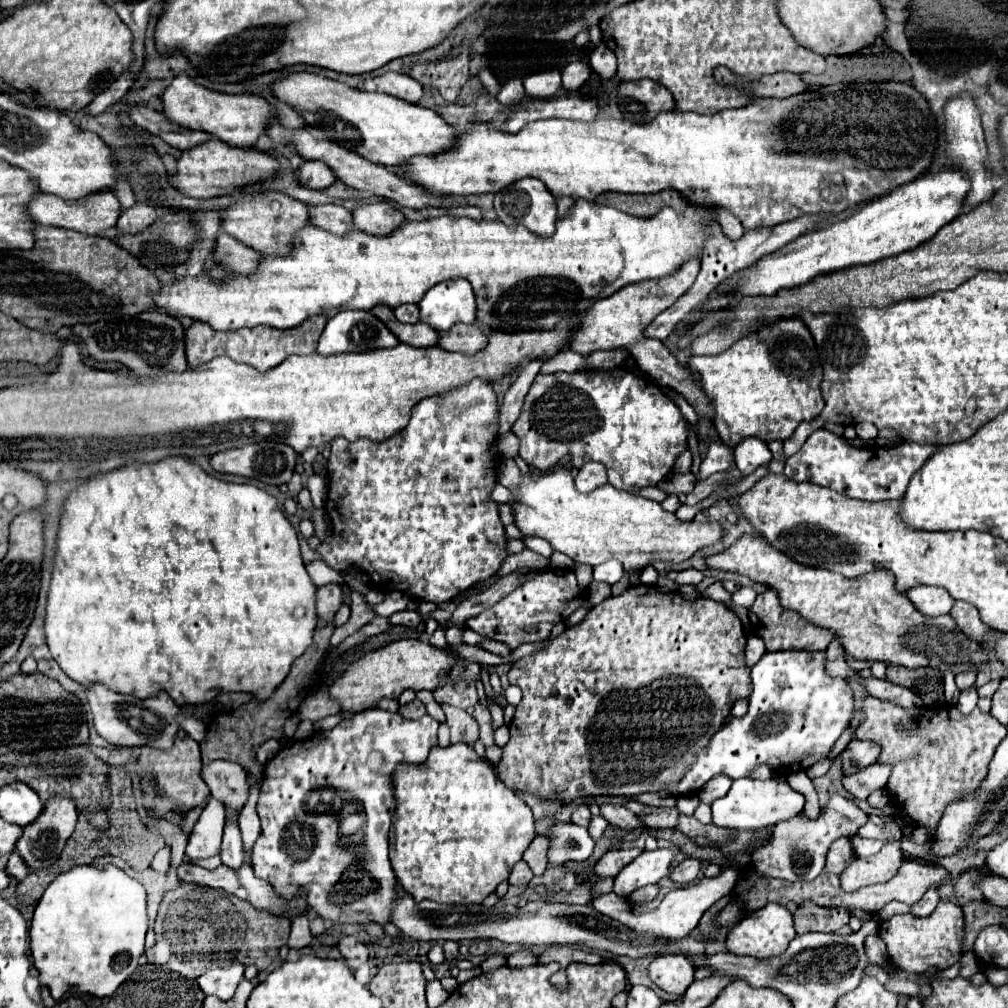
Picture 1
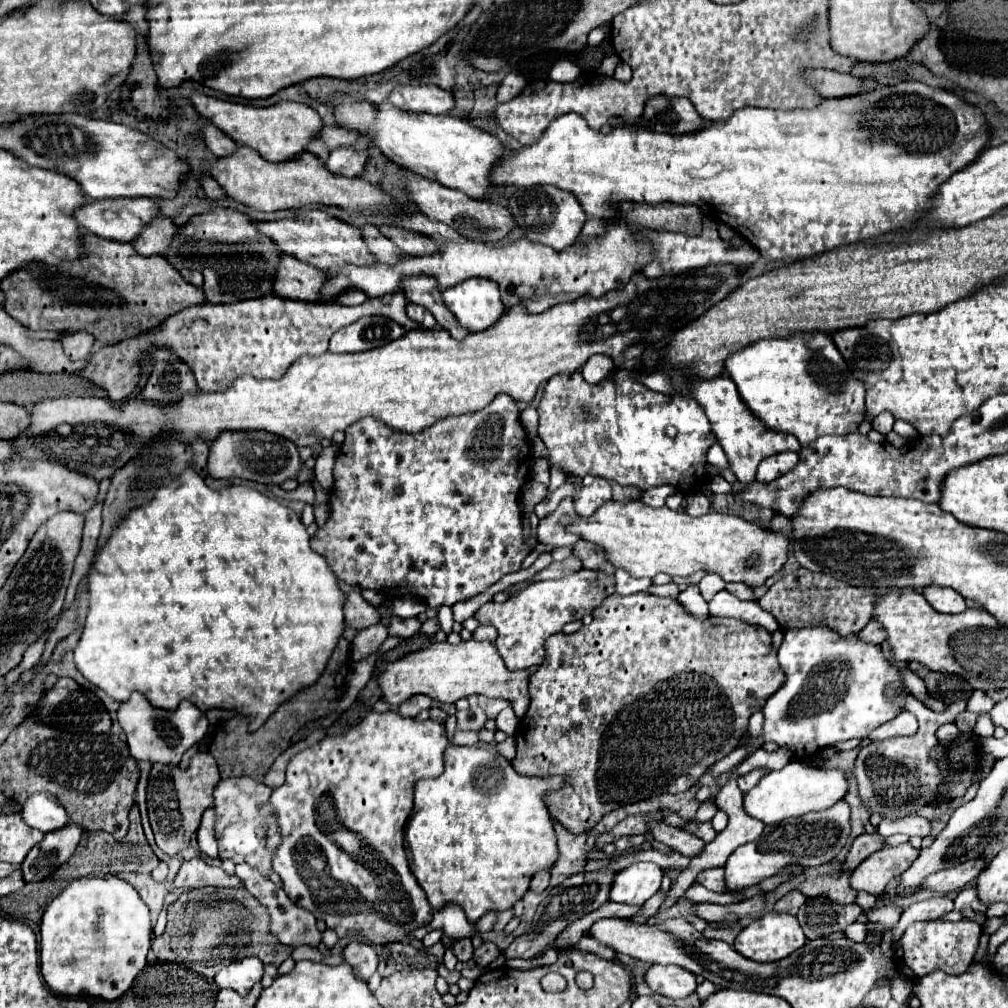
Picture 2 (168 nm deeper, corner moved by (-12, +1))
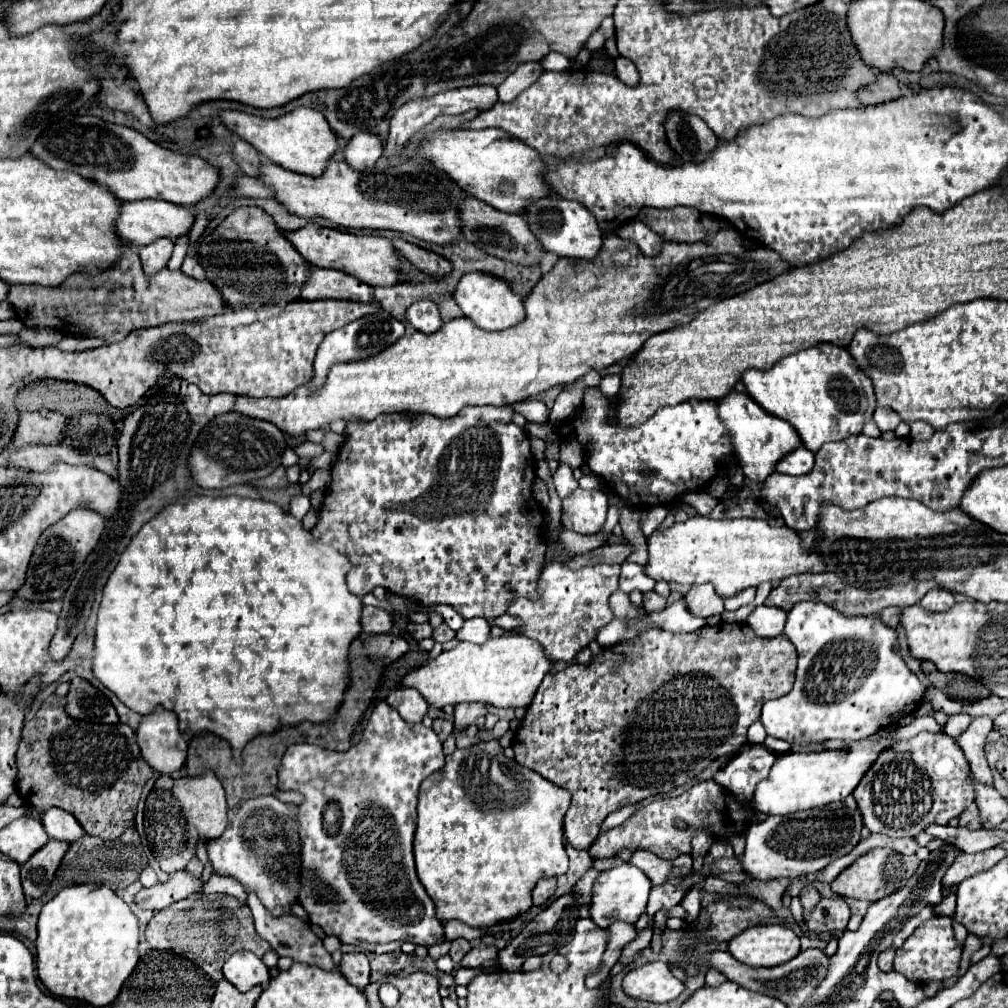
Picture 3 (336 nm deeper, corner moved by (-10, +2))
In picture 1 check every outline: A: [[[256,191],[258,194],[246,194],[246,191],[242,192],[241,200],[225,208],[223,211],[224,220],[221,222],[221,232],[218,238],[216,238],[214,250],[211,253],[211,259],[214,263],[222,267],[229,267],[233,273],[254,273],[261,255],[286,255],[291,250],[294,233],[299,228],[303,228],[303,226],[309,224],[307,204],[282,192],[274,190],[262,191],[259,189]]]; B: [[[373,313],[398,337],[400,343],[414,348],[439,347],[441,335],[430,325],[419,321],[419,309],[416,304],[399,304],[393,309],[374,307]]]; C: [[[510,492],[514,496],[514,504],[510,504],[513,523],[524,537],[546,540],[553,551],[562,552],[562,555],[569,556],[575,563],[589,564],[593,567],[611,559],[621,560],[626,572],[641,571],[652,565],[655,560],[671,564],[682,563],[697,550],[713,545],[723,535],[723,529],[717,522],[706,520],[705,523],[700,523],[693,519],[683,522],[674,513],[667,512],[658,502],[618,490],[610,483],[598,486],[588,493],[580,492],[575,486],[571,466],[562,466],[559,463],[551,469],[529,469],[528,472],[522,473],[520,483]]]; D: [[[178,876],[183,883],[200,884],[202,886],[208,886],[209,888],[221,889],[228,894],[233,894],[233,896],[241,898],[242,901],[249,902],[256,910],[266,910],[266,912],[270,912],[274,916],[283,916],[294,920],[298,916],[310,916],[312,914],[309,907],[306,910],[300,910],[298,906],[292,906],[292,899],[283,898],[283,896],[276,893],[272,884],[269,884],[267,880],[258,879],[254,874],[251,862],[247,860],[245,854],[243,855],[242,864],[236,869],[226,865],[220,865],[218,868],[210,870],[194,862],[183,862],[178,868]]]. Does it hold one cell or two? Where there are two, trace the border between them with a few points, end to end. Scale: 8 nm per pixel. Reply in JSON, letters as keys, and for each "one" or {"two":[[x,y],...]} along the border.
{"A":{"two":[[221,231],[223,230],[232,235],[261,254]]},"B":{"two":[[393,309],[393,314],[400,321],[410,323],[418,321]]},"C":"one","D":"one"}

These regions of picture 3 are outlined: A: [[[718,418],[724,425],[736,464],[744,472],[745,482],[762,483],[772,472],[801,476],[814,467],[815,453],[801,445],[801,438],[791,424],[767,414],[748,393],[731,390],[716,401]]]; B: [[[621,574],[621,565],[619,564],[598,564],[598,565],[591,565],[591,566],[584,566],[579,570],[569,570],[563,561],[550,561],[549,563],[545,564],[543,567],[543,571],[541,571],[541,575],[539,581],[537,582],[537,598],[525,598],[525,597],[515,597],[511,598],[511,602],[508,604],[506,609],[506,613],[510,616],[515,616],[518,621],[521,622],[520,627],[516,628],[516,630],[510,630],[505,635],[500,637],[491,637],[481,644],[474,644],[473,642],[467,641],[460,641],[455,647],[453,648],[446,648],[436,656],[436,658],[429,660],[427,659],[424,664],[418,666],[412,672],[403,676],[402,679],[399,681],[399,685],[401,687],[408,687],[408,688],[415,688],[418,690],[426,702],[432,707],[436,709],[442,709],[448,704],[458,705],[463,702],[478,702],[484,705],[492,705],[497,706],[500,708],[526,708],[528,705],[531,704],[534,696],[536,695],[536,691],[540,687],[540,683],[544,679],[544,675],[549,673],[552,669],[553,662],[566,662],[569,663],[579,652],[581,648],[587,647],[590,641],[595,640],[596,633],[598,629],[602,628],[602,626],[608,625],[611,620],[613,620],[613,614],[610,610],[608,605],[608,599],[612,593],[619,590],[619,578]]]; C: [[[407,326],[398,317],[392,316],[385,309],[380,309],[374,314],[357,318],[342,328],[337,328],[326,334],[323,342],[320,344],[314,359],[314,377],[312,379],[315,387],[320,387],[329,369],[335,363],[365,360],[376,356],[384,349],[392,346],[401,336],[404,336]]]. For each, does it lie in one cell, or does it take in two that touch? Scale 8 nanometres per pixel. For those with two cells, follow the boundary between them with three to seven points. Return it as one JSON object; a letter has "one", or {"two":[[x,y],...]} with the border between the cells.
{"A":{"two":[[800,445],[786,453],[774,465],[773,468],[775,470]]},"B":{"two":[[506,633],[522,634],[532,639],[542,649],[543,654],[551,663]]},"C":"one"}

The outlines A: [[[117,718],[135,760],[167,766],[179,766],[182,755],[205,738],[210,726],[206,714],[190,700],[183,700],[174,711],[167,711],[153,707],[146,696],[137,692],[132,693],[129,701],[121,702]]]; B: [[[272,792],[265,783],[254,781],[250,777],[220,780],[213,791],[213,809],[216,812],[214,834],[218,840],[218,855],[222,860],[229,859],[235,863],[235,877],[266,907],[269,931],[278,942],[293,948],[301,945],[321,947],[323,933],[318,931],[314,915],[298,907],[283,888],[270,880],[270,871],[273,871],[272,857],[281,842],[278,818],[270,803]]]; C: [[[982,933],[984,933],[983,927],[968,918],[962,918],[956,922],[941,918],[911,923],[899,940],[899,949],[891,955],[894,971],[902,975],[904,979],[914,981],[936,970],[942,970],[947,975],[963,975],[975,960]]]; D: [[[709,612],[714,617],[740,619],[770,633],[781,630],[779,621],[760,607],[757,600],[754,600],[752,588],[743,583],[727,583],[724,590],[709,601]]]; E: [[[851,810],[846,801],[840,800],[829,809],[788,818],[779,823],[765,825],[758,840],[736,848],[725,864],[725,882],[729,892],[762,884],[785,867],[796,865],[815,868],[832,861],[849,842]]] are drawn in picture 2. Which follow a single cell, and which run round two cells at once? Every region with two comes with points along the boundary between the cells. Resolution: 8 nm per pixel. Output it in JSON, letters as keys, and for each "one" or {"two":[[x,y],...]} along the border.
{"A":"one","B":{"two":[[235,864],[246,862],[269,878]]},"C":"one","D":{"two":[[724,590],[742,599],[753,600]]},"E":"one"}

